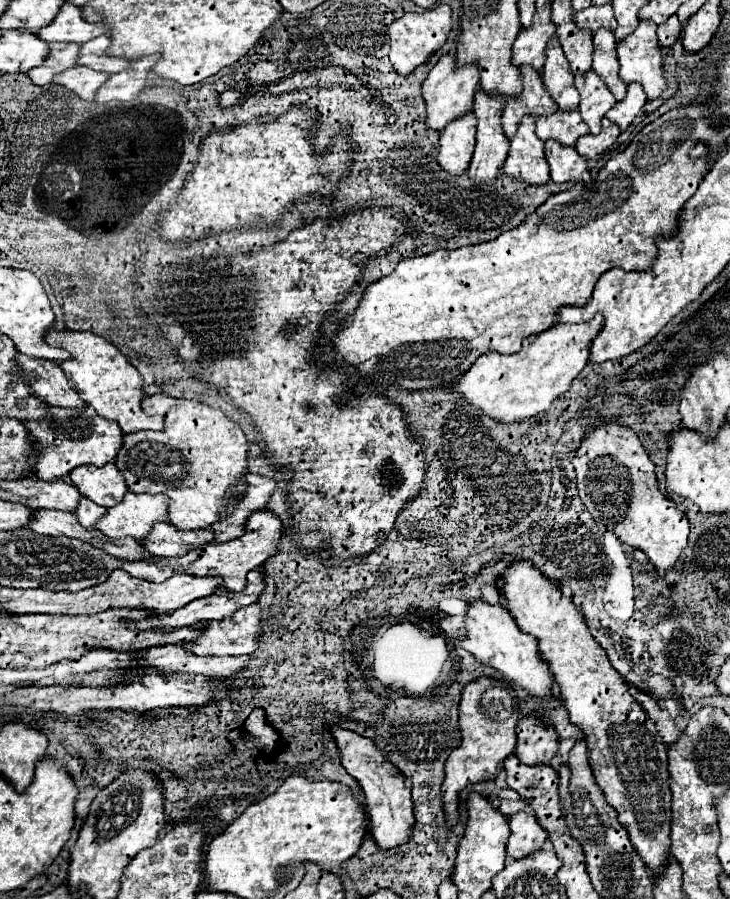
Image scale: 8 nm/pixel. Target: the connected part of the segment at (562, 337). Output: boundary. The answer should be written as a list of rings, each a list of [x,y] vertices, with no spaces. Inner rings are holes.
[[[596,314],[590,322],[582,324],[556,324],[540,334],[522,340],[522,350],[510,356],[498,352],[482,354],[472,368],[460,378],[456,392],[460,392],[470,404],[482,410],[486,416],[504,424],[538,416],[554,398],[570,388],[570,382],[588,364],[590,344],[602,330],[604,316]]]

